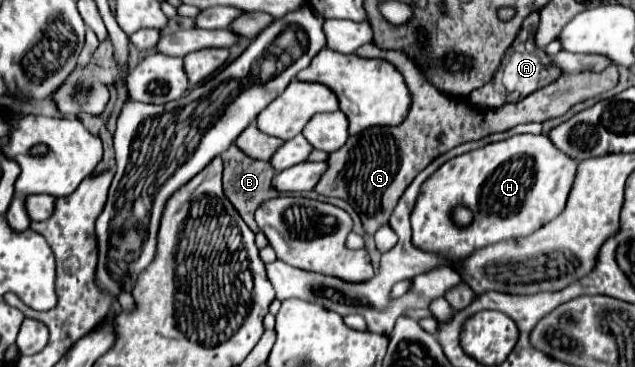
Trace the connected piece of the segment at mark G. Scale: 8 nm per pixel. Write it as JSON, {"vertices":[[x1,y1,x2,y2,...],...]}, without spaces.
{"vertices":[[367,43,367,45,361,45,357,53,359,57,381,57,391,61,405,77,407,87,413,95,409,117,401,125,365,129,357,135,351,135,341,149,333,151,327,161,329,169,325,171,325,175,315,187,319,195,345,199,359,213,365,231,371,235,379,225,387,223,393,207,397,205,399,197,413,181,413,177,419,171,423,171,441,153,465,141,475,141,497,131,507,131,519,123,531,123,531,121,543,123,551,117,561,117,573,105,585,99,597,97,605,91,611,91,617,85,615,67,613,67,613,73,611,73,611,67,607,67,601,73,595,73,595,71,571,73,571,75,561,75,557,81,537,89,535,93,527,95,519,103,507,103,507,105,501,105,499,109,477,109,477,107,471,107,467,97,455,99,455,97,447,97,445,93,439,93,439,89,435,89,423,77,423,69,419,69,419,65,411,61,411,57,407,57,405,53,399,53,397,49,379,49,375,43]]}

